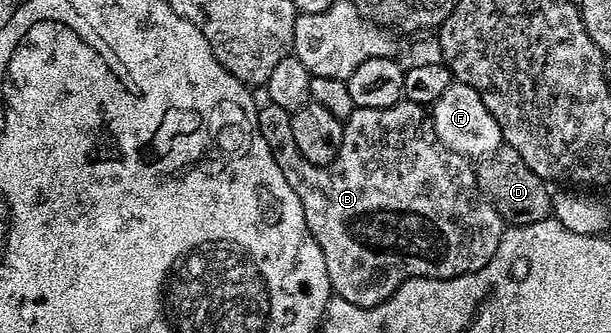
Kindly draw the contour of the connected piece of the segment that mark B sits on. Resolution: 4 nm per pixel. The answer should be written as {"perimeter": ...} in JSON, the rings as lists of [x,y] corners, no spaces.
{"perimeter":[[[403,99],[382,109],[354,108],[344,122],[339,155],[330,165],[316,165],[299,155],[291,135],[290,116],[290,110],[283,107],[262,104],[257,110],[259,131],[267,139],[267,147],[271,147],[271,155],[275,155],[275,163],[279,163],[279,171],[283,171],[291,191],[303,203],[307,227],[323,251],[329,287],[336,296],[355,307],[375,307],[407,279],[451,279],[477,273],[495,255],[507,222],[481,192],[474,162],[451,151],[435,135],[426,106]]]}

